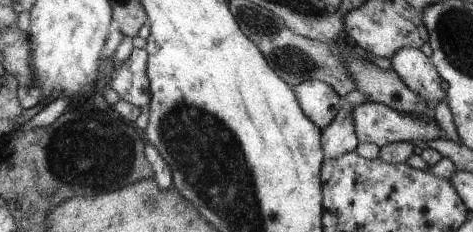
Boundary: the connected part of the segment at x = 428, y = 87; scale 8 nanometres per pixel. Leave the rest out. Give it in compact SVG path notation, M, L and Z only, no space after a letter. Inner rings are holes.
M403 47L390 60L394 72L406 82L407 87L426 100L429 105L427 117L433 118L435 107L446 96L446 92L441 88L442 79L431 58L423 55L420 49Z

